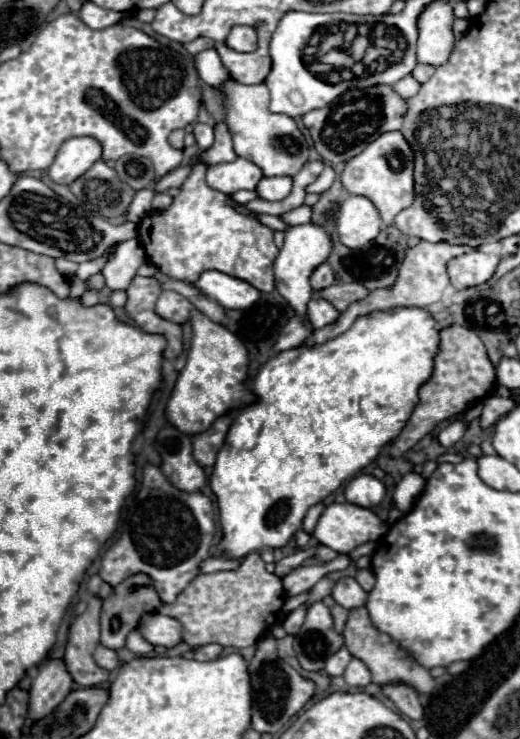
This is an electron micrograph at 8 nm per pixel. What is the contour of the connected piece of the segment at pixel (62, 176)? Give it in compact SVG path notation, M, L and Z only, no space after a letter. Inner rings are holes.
M71 137L61 145L47 173L55 183L69 185L81 177L95 161L99 161L101 153L103 145L99 145L95 137Z

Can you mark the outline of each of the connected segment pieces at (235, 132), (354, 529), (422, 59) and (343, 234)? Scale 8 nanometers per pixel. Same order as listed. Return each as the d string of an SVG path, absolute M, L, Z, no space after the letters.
M233 79L221 83L223 93L223 111L225 111L225 125L233 137L235 153L243 159L253 161L263 169L267 177L275 175L297 175L297 171L309 159L309 149L305 147L305 137L299 131L297 123L281 113L271 113L269 109L269 89L259 85L243 85Z
M353 503L327 505L313 529L313 537L337 553L351 553L355 547L377 541L385 533L387 523L373 511Z
M433 1L419 15L419 43L417 61L425 65L445 65L451 49L455 47L453 37L453 11L447 1Z
M349 195L335 213L335 225L341 243L349 249L359 249L379 235L381 217L367 197Z

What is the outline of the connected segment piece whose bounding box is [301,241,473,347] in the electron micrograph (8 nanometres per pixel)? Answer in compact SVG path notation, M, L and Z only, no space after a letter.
M419 241L419 245L411 247L407 253L405 253L405 259L403 259L403 265L399 269L399 277L395 281L395 285L391 289L375 289L369 297L365 297L363 301L357 301L357 303L351 303L347 307L347 311L341 313L341 317L333 323L333 325L327 325L323 329L317 329L317 331L311 331L311 335L307 337L307 341L301 345L301 347L315 347L315 345L321 345L329 339L335 339L337 335L345 333L357 317L363 317L363 313L373 313L373 311L387 311L387 309L395 309L395 307L429 307L437 301L441 301L443 297L443 291L449 287L449 277L447 277L447 261L457 257L457 255L463 255L463 253L469 253L473 251L471 247L461 247L461 245L449 245L449 243L427 243L427 241Z

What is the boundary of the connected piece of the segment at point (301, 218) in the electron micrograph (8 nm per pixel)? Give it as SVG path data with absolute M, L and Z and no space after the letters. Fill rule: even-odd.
M301 205L301 207L289 211L289 213L281 215L281 217L289 225L307 225L307 223L311 223L311 215L313 215L313 207L311 205Z

